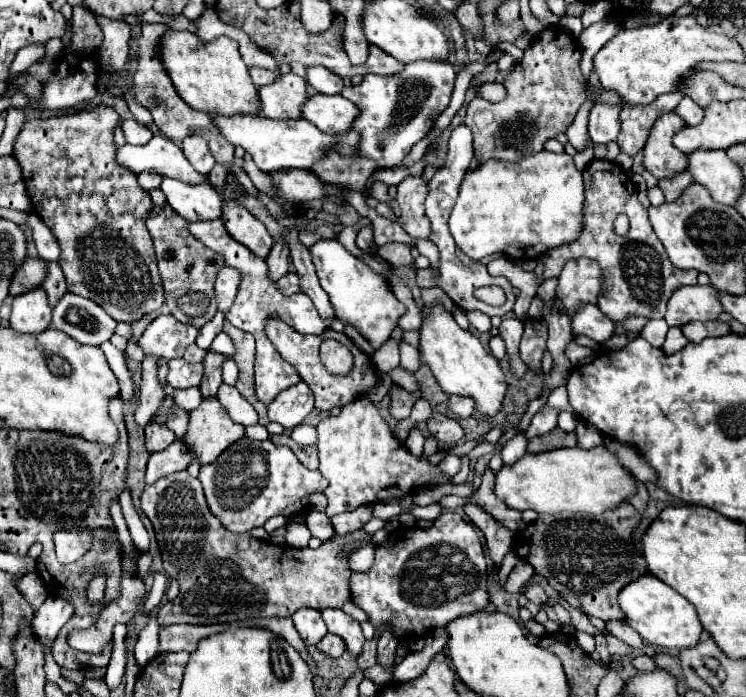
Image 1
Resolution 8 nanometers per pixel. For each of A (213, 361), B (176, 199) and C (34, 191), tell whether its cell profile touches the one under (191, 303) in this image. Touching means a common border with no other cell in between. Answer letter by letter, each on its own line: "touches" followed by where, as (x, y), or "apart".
A: apart
B: touches (175, 212)
C: touches (155, 256)

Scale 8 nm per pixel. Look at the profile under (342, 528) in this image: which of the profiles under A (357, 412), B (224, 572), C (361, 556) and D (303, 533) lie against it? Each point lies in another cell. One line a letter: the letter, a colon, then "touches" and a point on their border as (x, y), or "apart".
A: touches (351, 510)
B: touches (348, 533)
C: apart
D: apart

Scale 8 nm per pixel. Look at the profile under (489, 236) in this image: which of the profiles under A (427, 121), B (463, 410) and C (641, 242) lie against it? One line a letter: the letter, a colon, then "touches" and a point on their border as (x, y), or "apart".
A: apart
B: apart
C: touches (583, 221)

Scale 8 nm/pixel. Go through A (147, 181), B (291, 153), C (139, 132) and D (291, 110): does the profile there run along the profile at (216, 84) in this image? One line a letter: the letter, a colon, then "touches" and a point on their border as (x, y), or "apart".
A: apart
B: touches (234, 114)
C: apart
D: touches (260, 101)

